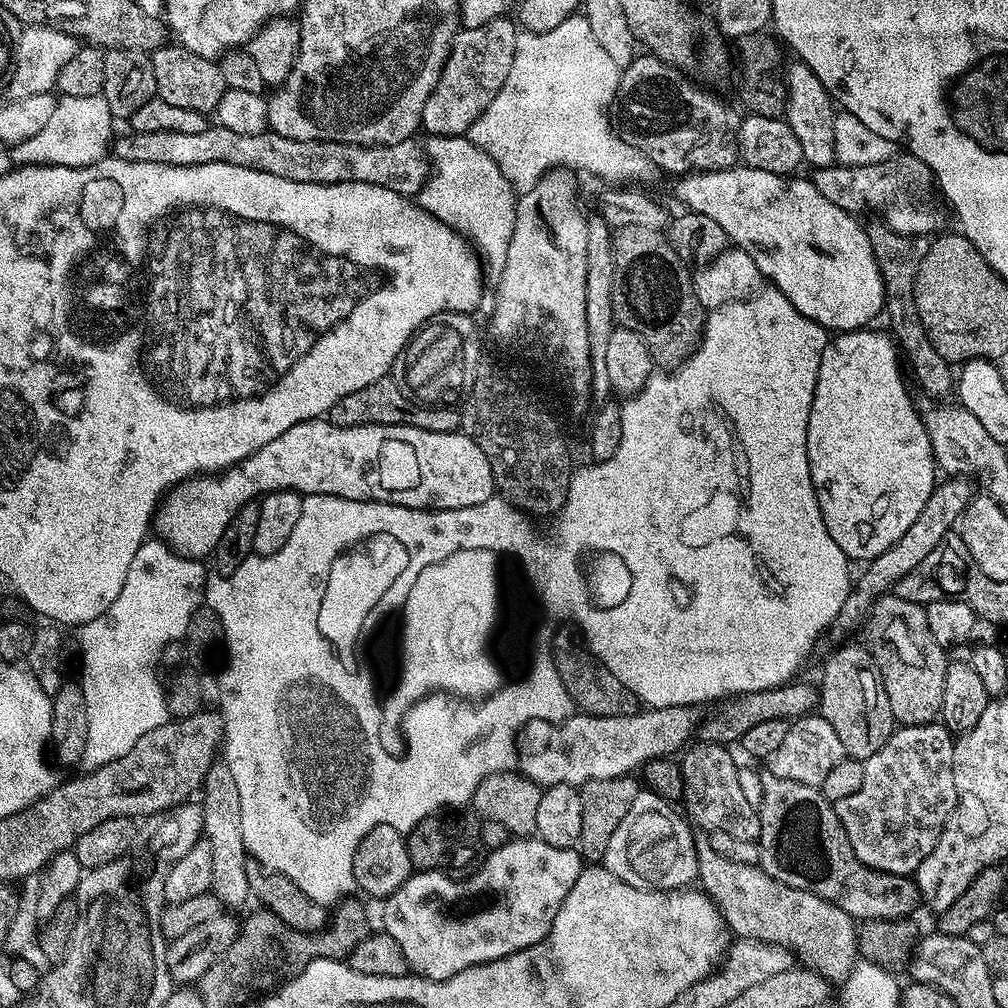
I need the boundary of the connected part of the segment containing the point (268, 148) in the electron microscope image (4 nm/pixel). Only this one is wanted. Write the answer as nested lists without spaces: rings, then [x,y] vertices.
[[[209,126],[198,134],[150,130],[129,131],[127,135],[117,135],[110,144],[111,155],[126,162],[158,162],[158,166],[202,166],[210,162],[226,162],[230,166],[246,166],[266,174],[278,174],[278,178],[290,178],[290,182],[366,182],[400,192],[409,198],[419,193],[430,175],[430,165],[423,147],[412,140],[367,148],[321,140],[298,142],[294,138],[282,138],[282,134],[271,130],[262,134],[234,134],[234,130],[219,126]]]

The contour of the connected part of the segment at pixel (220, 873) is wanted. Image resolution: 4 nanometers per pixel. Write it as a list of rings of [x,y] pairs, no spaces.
[[[217,762],[206,774],[202,789],[202,807],[204,810],[203,839],[210,842],[210,863],[212,865],[212,886],[221,905],[236,908],[244,899],[249,899],[248,879],[246,878],[246,862],[242,838],[242,802],[238,802],[238,782],[233,765]]]

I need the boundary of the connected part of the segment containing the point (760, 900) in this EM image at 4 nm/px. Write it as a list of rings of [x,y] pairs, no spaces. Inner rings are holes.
[[[700,834],[695,839],[699,887],[716,903],[733,937],[789,948],[803,967],[830,982],[848,979],[858,959],[858,924],[846,910],[838,910],[838,906],[818,898],[818,894],[791,888],[770,878],[770,874],[755,864],[730,862],[730,858],[714,854],[707,835]]]

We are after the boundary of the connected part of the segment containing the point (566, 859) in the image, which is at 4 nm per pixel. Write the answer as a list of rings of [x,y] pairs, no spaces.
[[[512,838],[509,839],[508,843],[503,844],[501,848],[491,849],[485,855],[484,865],[475,874],[467,876],[464,880],[452,880],[440,870],[420,870],[409,876],[408,881],[401,888],[394,890],[394,894],[390,894],[383,901],[384,924],[382,924],[382,928],[383,931],[388,933],[390,938],[394,938],[394,942],[398,942],[398,947],[402,950],[409,969],[415,975],[424,976],[428,980],[449,980],[454,978],[454,974],[458,974],[470,966],[501,960],[518,950],[526,950],[530,946],[542,942],[554,922],[554,914],[558,914],[562,902],[566,902],[566,894],[570,894],[570,890],[578,882],[578,874],[581,867],[582,857],[576,848],[550,846],[546,841],[539,838]]]

